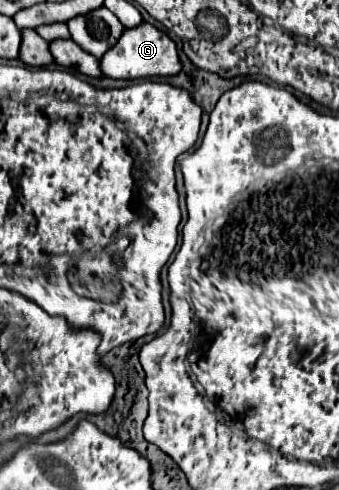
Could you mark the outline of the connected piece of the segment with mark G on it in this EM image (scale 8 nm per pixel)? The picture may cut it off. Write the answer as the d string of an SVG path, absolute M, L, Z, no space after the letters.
M142 22L134 28L124 28L120 40L100 58L100 70L110 78L134 80L134 78L148 78L148 76L172 76L180 72L180 60L176 52L174 40L158 30L156 26Z

